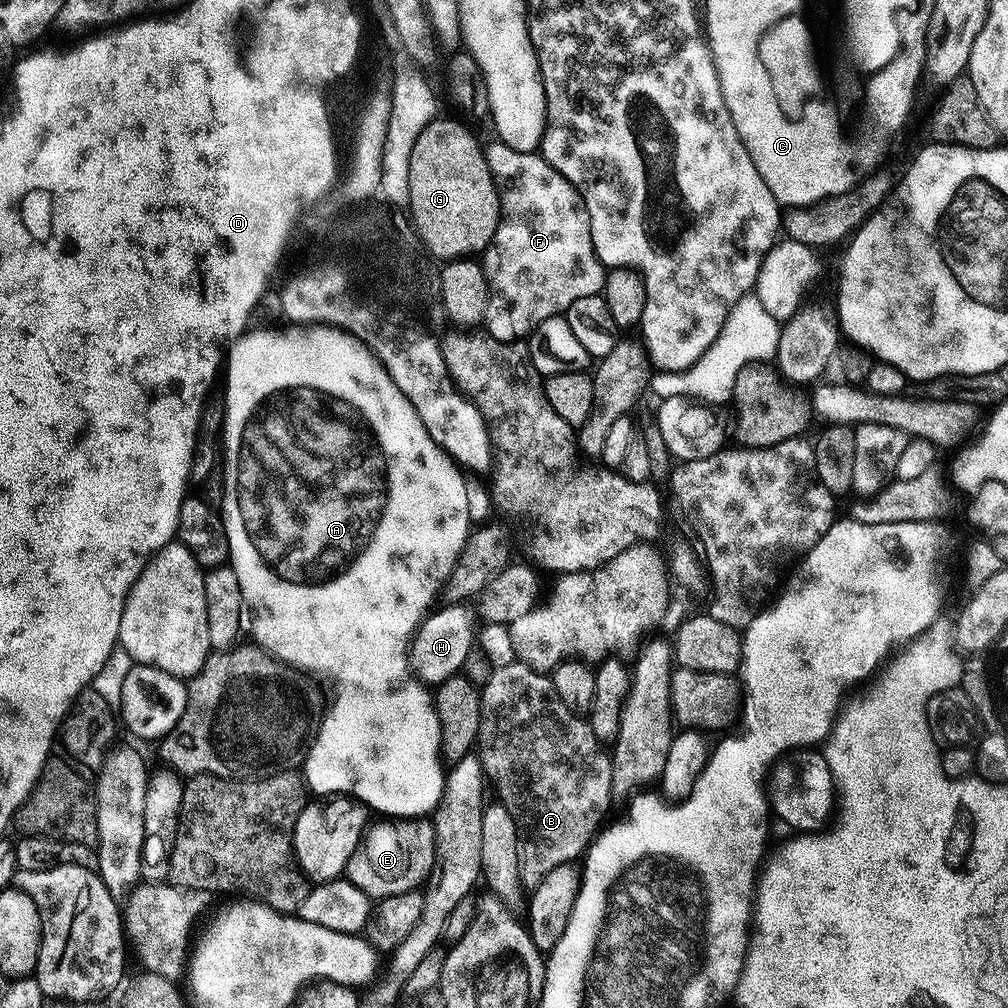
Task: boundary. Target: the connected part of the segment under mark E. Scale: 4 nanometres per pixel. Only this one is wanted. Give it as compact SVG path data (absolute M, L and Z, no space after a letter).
M384 818L381 824L373 823L365 831L360 844L348 860L346 878L358 890L362 890L369 898L397 896L417 891L432 874L436 864L436 839L432 829L432 821L428 818Z

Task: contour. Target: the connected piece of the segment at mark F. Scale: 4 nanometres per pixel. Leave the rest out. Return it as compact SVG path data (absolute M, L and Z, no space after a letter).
M493 142L492 145L487 145L484 148L484 158L488 163L488 170L496 183L496 190L500 195L500 221L491 244L482 253L482 263L484 265L484 273L486 274L486 282L488 283L488 301L486 302L483 327L486 329L487 335L492 336L496 340L520 342L531 336L532 331L539 324L546 322L546 318L565 315L568 308L574 306L574 302L578 302L578 298L590 298L591 296L601 295L604 290L606 269L596 256L594 242L590 238L590 214L586 210L578 190L570 181L562 178L562 174L558 174L558 170L554 170L554 166L550 166L550 162L546 162L539 151L519 152L505 144Z

